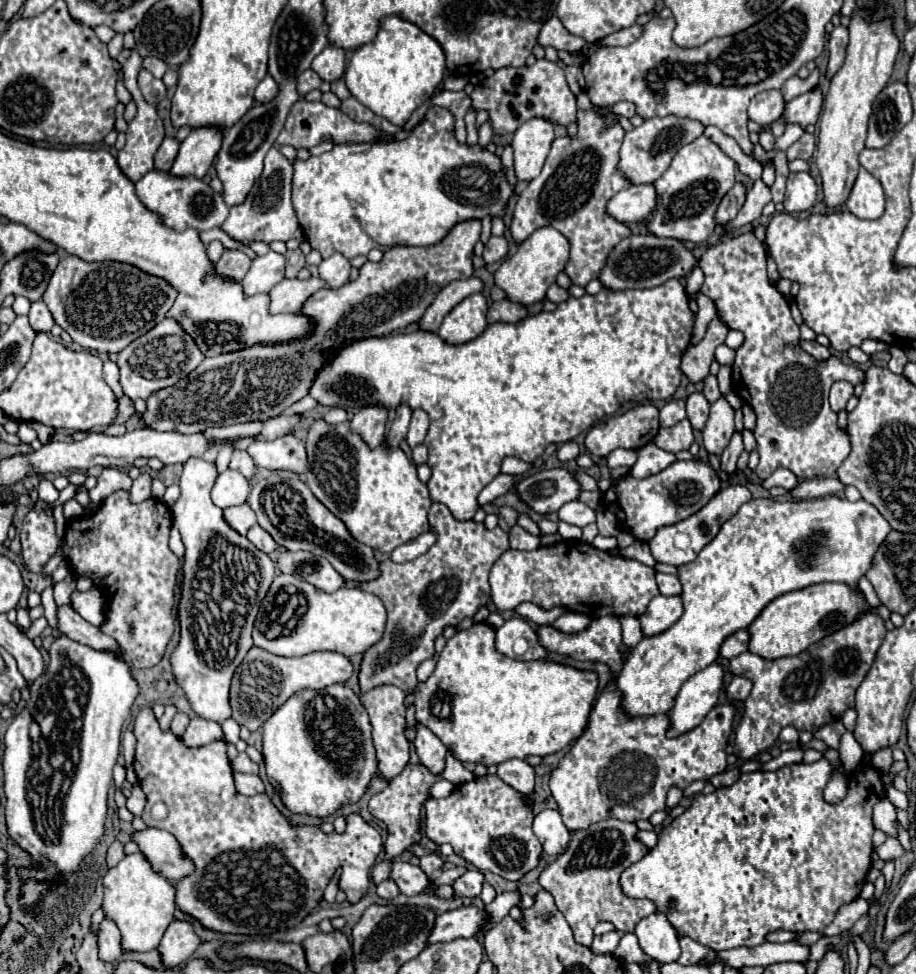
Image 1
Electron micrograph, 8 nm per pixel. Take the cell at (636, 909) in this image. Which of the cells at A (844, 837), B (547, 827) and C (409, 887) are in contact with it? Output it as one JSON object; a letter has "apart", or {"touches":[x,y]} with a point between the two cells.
{"A":{"touches":[634,897]},"B":{"touches":[568,845]},"C":"apart"}

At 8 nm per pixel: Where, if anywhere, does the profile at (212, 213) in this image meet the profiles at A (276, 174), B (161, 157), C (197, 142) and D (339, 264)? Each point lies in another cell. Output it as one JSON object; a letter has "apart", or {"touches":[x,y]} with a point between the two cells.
{"A":{"touches":[227,217]},"B":{"touches":[160,171]},"C":{"touches":[184,176]},"D":"apart"}

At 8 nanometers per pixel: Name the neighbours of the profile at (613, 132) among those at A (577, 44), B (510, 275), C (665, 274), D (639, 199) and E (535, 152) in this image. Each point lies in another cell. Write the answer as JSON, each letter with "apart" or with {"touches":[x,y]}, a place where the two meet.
{"A":"apart","B":{"touches":[560,233]},"C":{"touches":[610,251]},"D":{"touches":[611,215]},"E":{"touches":[544,163]}}

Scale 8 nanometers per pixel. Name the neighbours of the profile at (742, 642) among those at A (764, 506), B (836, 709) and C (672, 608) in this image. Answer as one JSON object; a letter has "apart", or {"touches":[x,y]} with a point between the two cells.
{"A":{"touches":[728,636]},"B":{"touches":[738,655]},"C":"apart"}

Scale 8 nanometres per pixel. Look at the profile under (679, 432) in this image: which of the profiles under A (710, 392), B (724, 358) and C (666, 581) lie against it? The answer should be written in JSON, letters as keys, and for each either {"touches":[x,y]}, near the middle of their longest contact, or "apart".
{"A":"apart","B":"apart","C":"apart"}

